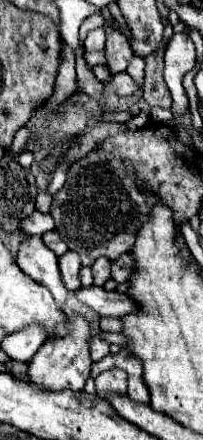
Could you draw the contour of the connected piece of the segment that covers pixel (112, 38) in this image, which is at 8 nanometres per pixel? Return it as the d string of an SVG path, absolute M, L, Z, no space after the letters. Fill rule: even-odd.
M105 22L105 32L107 32L107 46L105 46L107 66L109 66L111 74L125 72L125 68L133 56L129 42L127 42L127 36L123 34L121 28L115 28L109 22Z

